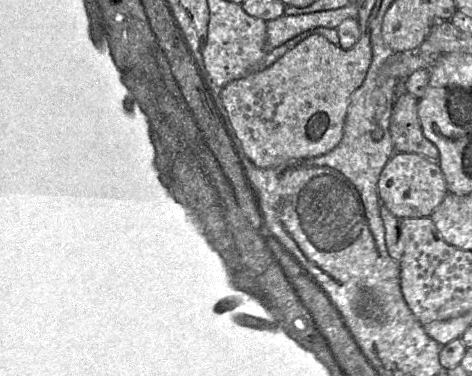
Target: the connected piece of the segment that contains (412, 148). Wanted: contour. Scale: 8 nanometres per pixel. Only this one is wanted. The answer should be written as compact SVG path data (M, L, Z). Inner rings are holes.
M401 91L397 95L390 117L390 134L395 152L415 153L439 161L439 151L422 131L416 97Z

